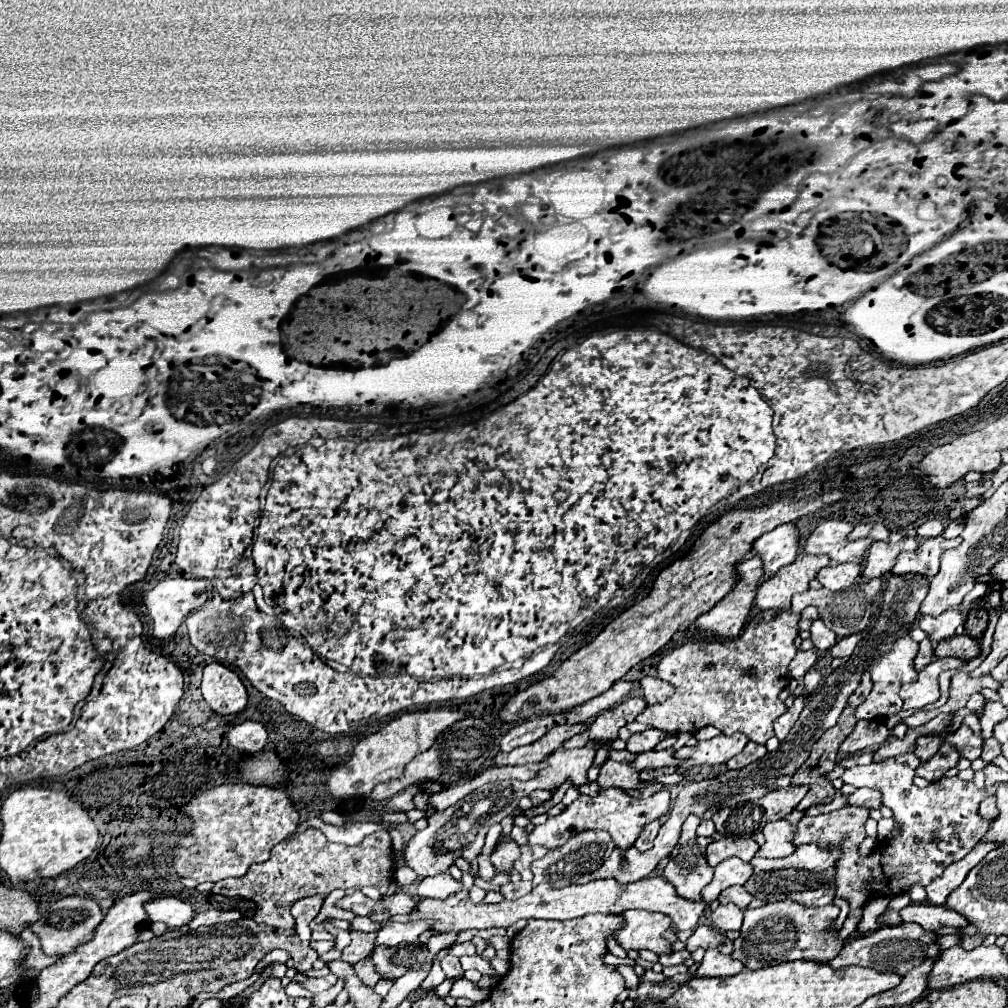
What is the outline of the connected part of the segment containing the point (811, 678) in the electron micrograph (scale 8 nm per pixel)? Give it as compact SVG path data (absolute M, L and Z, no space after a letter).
M808 670L806 672L806 676L804 676L804 686L806 686L806 692L812 692L812 690L816 690L818 686L822 684L822 674L818 672L818 670Z

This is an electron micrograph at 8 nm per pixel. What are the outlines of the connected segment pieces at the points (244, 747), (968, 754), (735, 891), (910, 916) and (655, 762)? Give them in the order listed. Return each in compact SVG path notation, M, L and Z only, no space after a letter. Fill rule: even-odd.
M246 720L228 732L228 742L244 754L256 754L266 746L266 736L266 728L260 722Z
M960 726L956 732L944 736L944 742L952 742L952 746L956 746L958 754L962 758L968 758L968 760L974 760L980 756L982 752L982 738L974 736L972 730L968 726Z
M732 886L732 888L728 888L728 890L722 890L720 892L720 904L728 904L728 902L734 902L738 908L746 908L748 904L750 904L750 900L752 900L752 894L748 894L742 886Z
M910 904L908 908L904 908L900 912L904 922L916 922L920 924L924 930L938 930L938 928L962 928L968 926L968 922L964 922L964 918L960 918L960 914L956 914L956 910L948 910L948 906L932 906L932 904Z
M648 750L636 754L636 758L628 764L634 770L644 770L644 768L660 768L660 766L670 766L670 752L666 750Z

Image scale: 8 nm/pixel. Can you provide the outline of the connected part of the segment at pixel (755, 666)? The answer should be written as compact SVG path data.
M766 610L756 614L736 640L724 640L722 644L712 640L688 640L666 654L658 664L658 676L674 686L674 694L662 704L646 706L636 720L666 734L696 732L704 726L716 726L726 736L742 732L752 742L766 744L766 740L774 736L774 720L786 712L778 694L790 682L788 664L796 654L794 640L800 632L798 622L800 614Z

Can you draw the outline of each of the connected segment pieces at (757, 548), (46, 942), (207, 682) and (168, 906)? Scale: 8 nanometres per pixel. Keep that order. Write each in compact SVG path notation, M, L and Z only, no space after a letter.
M782 524L752 542L754 556L762 558L764 578L774 576L782 566L790 564L798 554L798 530L794 524Z
M66 896L66 898L60 898L56 900L46 916L42 916L40 920L32 922L32 926L28 926L38 938L40 938L40 944L42 944L42 952L52 956L64 956L68 952L72 952L78 944L86 942L88 938L92 938L92 932L96 930L96 926L102 922L102 910L98 906L96 900L90 900L90 898L80 898L80 896Z
M222 662L206 664L200 690L206 704L222 716L242 712L248 702L246 686L240 676Z
M176 896L154 898L144 904L144 910L146 910L150 922L164 922L168 928L174 928L174 930L188 924L194 916L192 904L186 900L180 900Z

